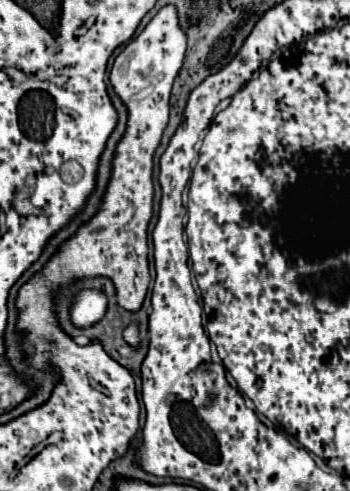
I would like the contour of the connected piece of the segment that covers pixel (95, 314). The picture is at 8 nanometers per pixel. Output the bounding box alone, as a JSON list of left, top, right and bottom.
[72,290,106,328]

